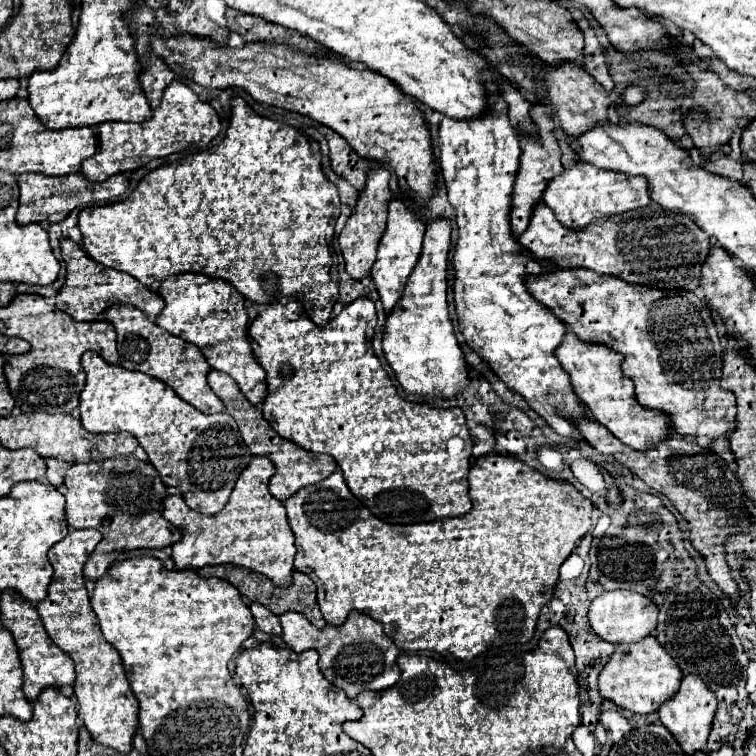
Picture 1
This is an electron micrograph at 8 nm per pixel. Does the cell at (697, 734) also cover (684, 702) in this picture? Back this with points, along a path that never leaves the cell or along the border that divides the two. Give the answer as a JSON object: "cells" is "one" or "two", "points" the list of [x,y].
{"cells":"one","points":[[687,721]]}

